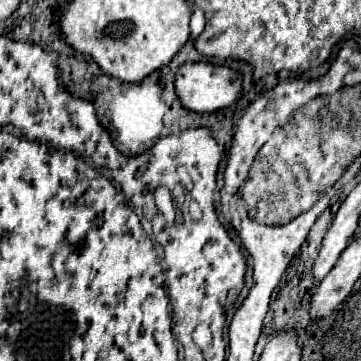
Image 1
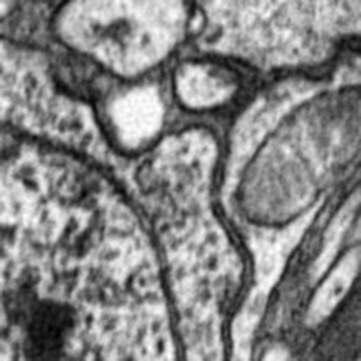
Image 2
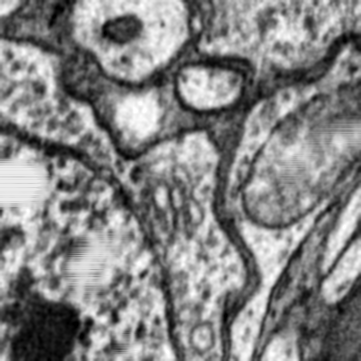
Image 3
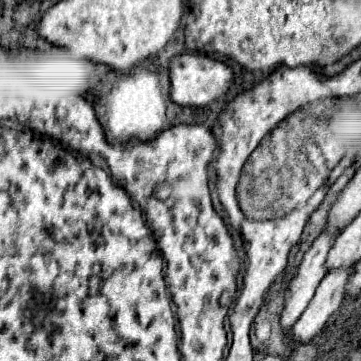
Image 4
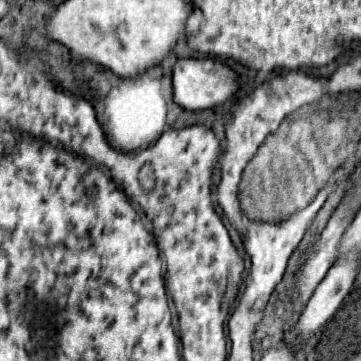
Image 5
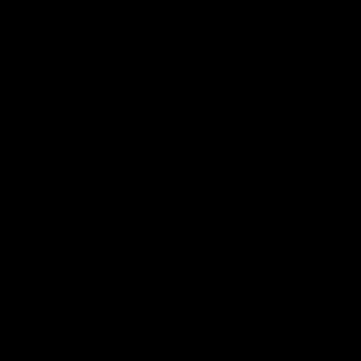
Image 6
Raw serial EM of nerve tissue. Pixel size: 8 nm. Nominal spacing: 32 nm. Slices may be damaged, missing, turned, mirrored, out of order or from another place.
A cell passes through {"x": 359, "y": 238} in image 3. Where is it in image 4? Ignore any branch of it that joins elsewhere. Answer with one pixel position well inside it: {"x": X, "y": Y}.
{"x": 330, "y": 294}

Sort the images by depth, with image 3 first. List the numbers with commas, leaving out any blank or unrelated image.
3, 1, 2, 5, 4

